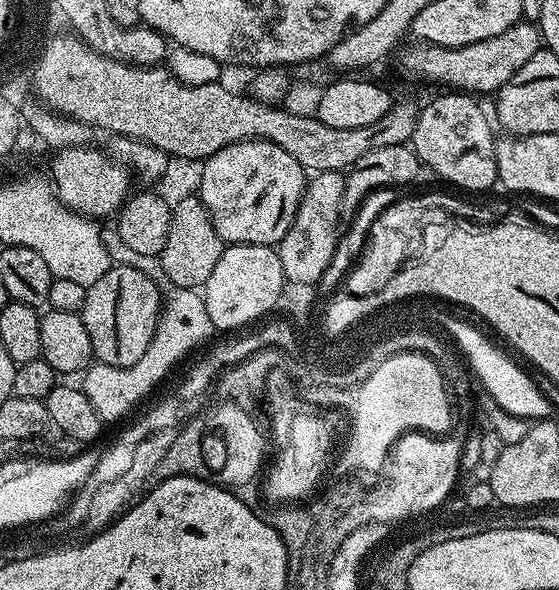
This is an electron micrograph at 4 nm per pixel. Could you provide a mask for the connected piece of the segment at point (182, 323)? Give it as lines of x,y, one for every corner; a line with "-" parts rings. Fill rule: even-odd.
169,288
162,297
154,339
150,339
150,345
138,363
125,369
92,363
83,370
82,388
86,399
90,399
90,407
98,411
101,422
122,420
183,359
184,353
198,348
211,333
214,333
214,327
210,315
206,315
203,296
195,289

